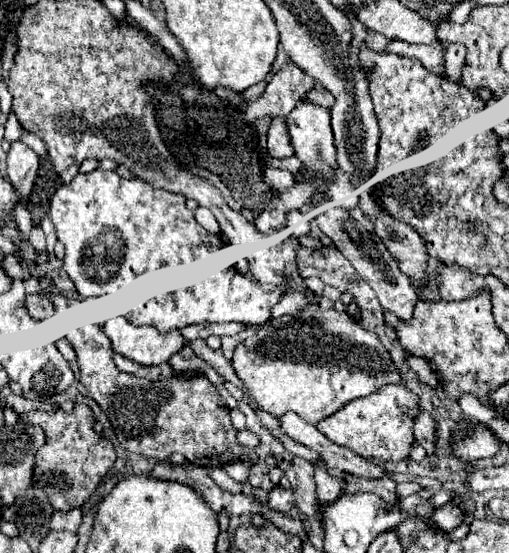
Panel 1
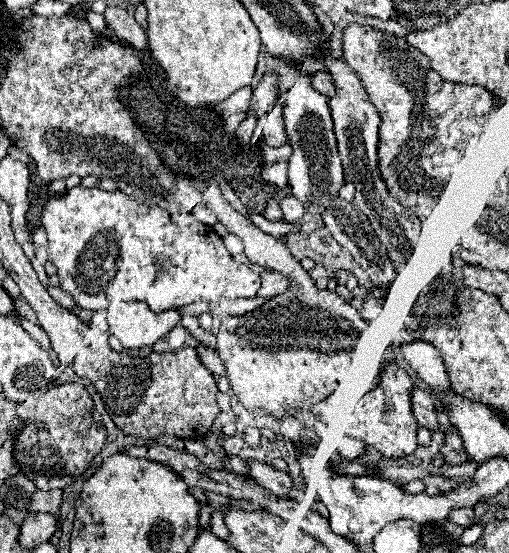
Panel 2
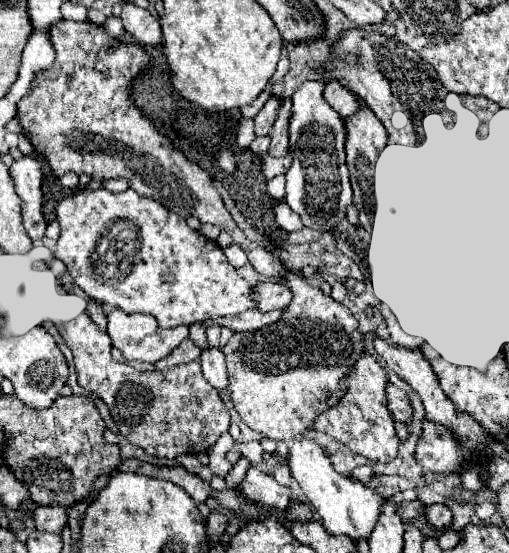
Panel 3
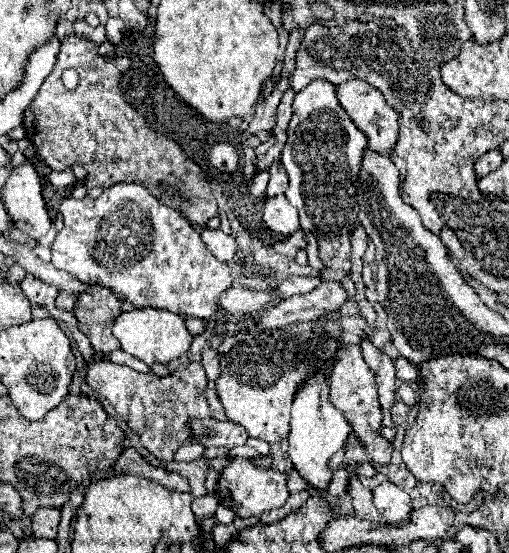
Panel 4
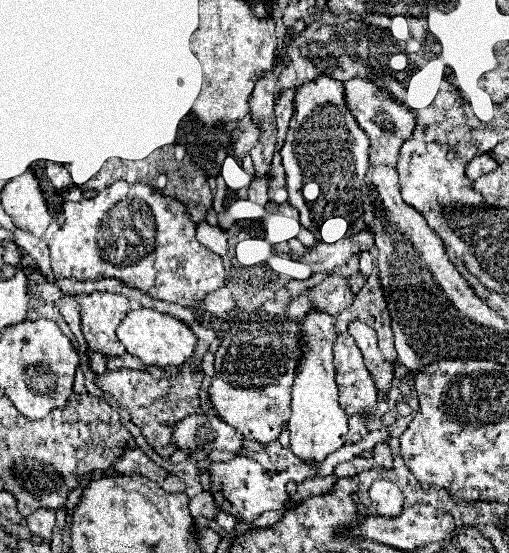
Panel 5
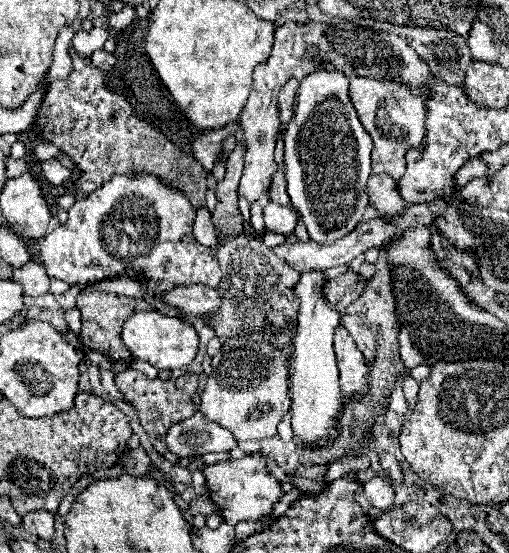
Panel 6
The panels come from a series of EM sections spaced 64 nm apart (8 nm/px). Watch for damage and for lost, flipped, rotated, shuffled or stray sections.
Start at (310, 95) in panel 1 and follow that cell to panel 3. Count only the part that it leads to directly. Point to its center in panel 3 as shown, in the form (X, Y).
(344, 101)

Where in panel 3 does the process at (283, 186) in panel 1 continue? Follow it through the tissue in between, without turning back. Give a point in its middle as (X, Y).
(276, 187)

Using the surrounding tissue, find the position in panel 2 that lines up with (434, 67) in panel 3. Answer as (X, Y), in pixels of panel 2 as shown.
(432, 55)

